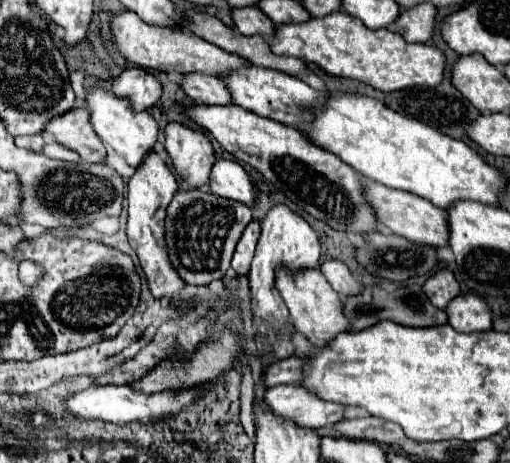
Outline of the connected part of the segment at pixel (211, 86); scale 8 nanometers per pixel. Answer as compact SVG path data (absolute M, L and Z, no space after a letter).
M191 73L183 77L183 89L185 93L197 101L197 103L207 103L207 105L231 105L233 97L231 91L227 89L225 81L221 77L213 75L203 75L203 73Z

